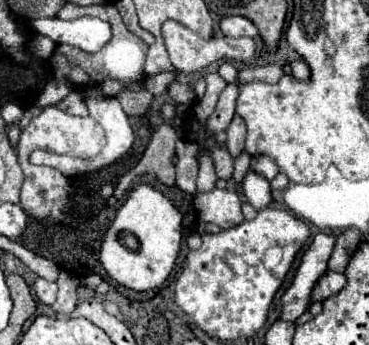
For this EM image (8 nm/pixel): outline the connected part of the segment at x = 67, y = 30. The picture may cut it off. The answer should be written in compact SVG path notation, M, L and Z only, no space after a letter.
M80 17L74 21L62 19L36 19L30 21L32 31L50 37L54 43L74 45L86 53L100 51L112 37L112 27L100 17Z

